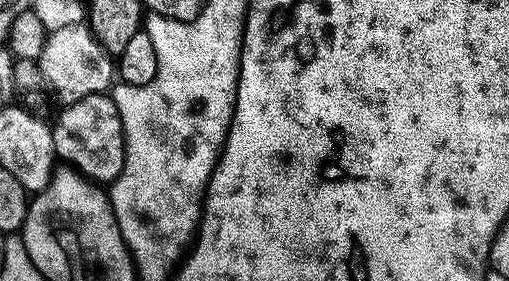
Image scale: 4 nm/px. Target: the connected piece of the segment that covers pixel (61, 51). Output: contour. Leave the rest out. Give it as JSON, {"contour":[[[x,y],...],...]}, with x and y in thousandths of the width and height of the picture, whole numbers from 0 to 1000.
{"contour":[[[163,82],[128,89],[128,103],[98,114],[73,221],[84,263],[84,292],[106,335],[110,324],[124,359],[204,335],[222,295],[220,199],[183,132],[177,93]]]}

